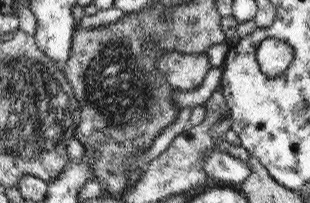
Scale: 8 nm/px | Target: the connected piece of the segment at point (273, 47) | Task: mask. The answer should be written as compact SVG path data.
M276 38L263 41L258 49L260 66L270 77L278 77L280 73L286 71L292 59L294 59L292 46Z

